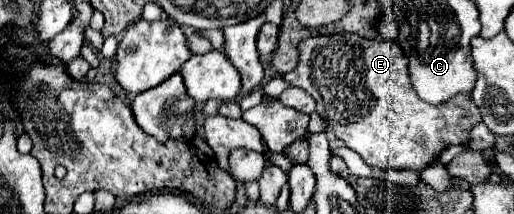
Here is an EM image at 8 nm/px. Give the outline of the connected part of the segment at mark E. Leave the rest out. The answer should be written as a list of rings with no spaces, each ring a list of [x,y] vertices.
[[[353,33],[339,35],[321,35],[309,37],[301,45],[301,59],[295,71],[283,76],[295,87],[305,89],[317,103],[317,115],[329,125],[337,139],[341,139],[349,149],[357,151],[365,163],[379,169],[413,169],[421,171],[431,165],[443,149],[449,145],[461,145],[469,139],[469,131],[481,121],[481,113],[469,95],[457,95],[441,107],[433,107],[419,99],[409,83],[409,61],[401,47],[383,37],[365,39]]]

